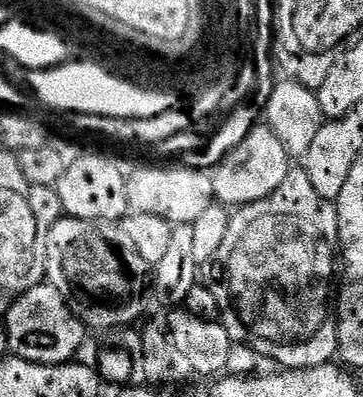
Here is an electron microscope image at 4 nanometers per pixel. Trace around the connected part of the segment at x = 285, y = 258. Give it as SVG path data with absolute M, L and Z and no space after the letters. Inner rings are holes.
M293 170L269 198L244 204L231 212L225 239L206 265L205 283L213 290L213 298L217 298L221 323L227 327L232 341L253 346L260 357L276 360L280 369L312 368L332 363L339 351L339 318L331 283L334 280L336 283L340 260L339 223L334 203L313 190L307 172Z

